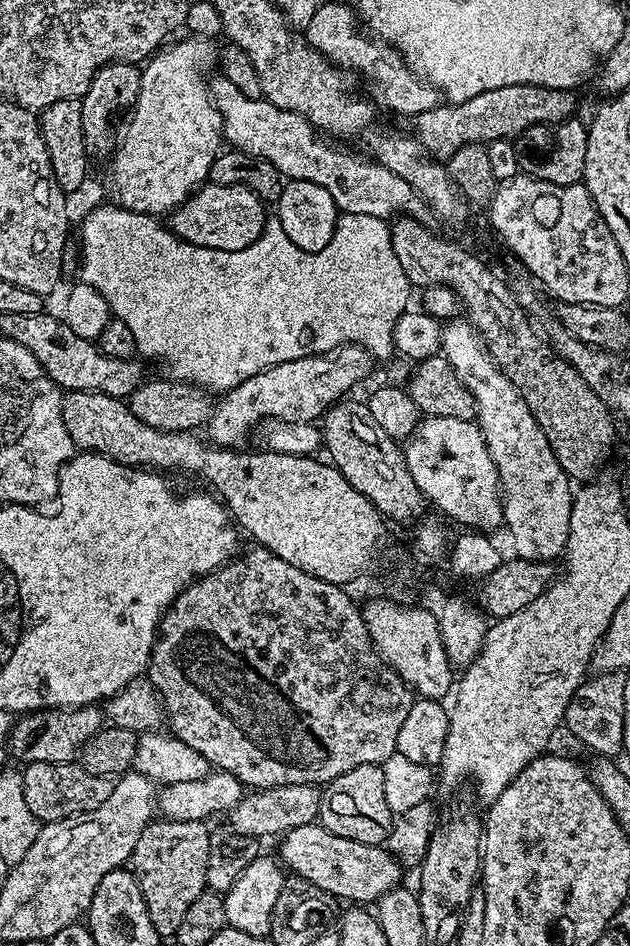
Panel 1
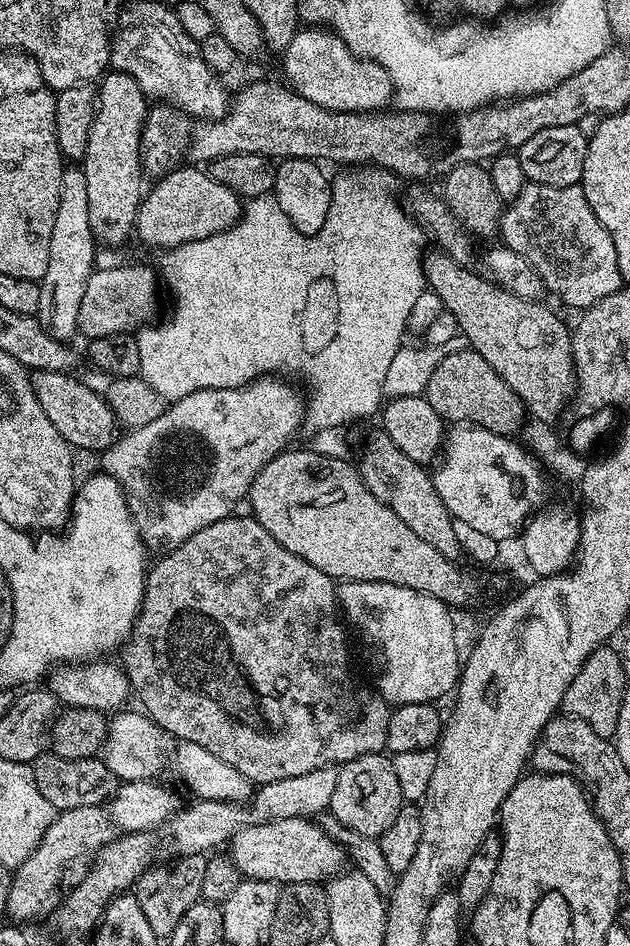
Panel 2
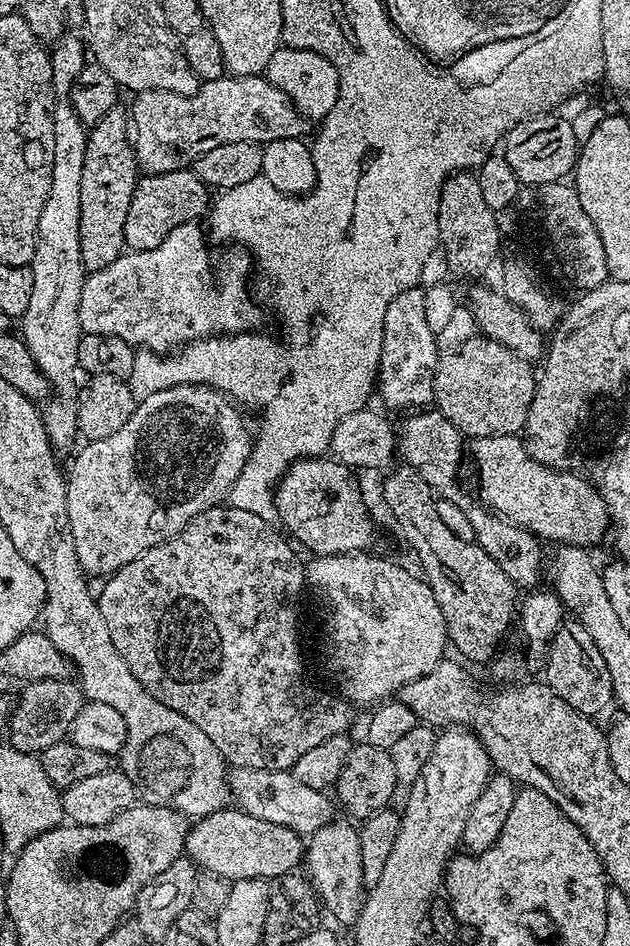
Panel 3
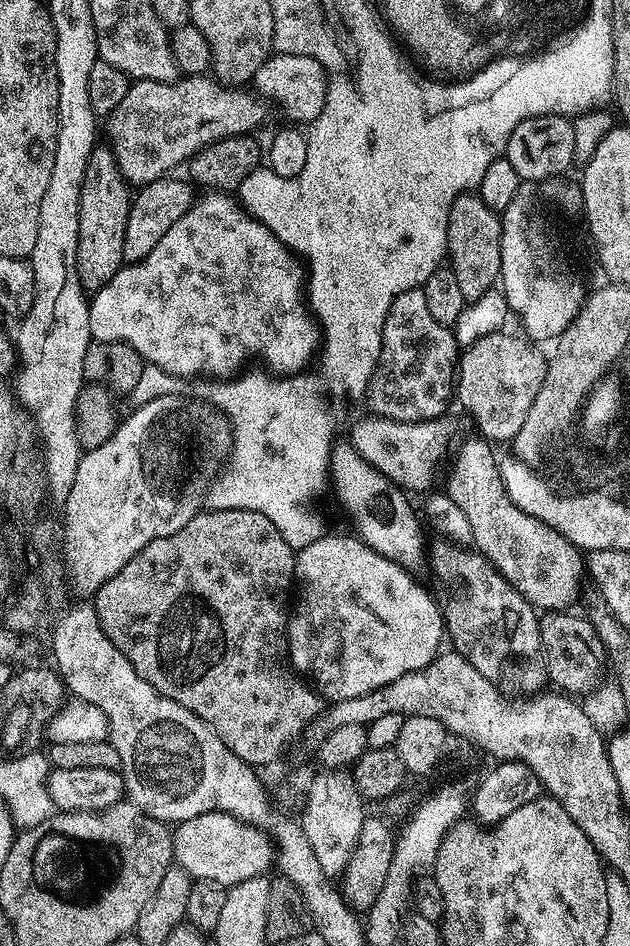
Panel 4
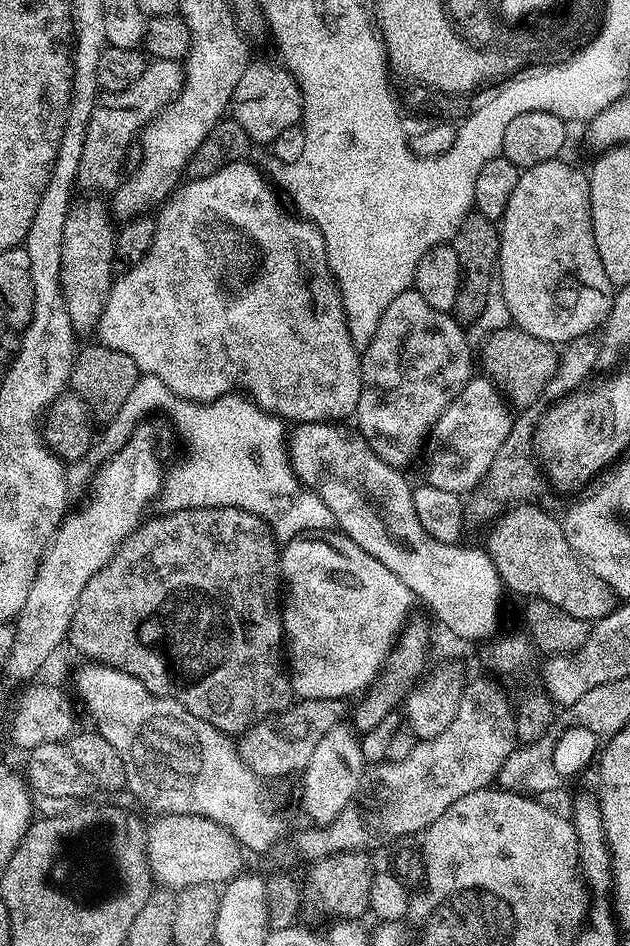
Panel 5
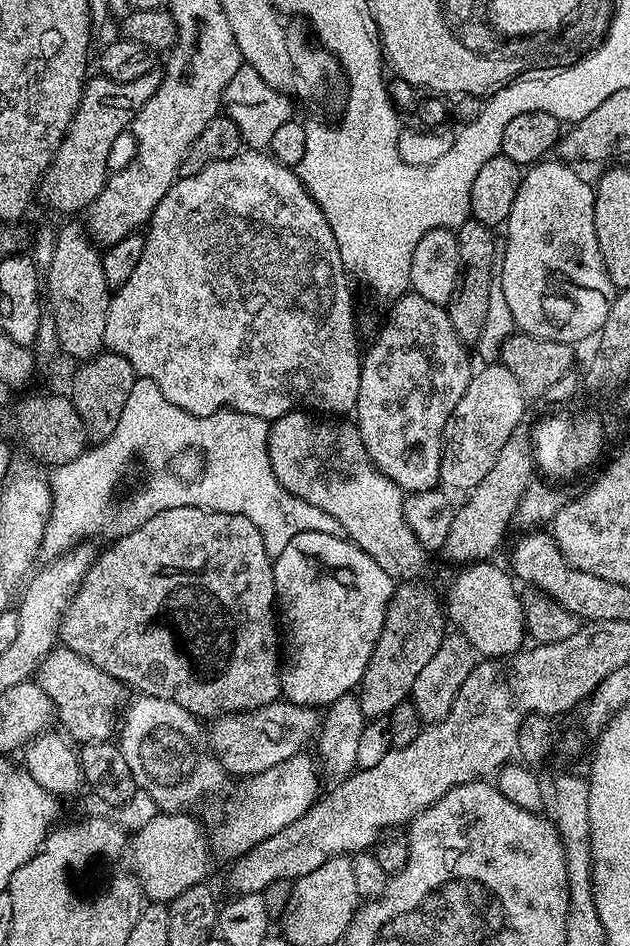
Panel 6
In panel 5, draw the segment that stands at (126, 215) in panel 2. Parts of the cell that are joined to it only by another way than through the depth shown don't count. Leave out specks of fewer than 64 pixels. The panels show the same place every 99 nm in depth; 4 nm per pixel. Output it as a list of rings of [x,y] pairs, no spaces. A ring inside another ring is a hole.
[[[88,194],[73,199],[66,214],[66,227],[62,234],[62,292],[66,298],[66,312],[70,314],[73,328],[95,329],[102,318],[106,298],[112,289],[114,271],[112,264],[117,263],[116,234],[114,213],[107,199],[96,194]]]

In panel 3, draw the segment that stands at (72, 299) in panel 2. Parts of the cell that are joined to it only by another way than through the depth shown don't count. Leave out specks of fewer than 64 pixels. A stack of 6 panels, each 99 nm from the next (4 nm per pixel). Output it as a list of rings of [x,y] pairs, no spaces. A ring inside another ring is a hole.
[[[65,34],[55,41],[51,49],[52,58],[52,85],[56,91],[56,105],[54,106],[54,170],[50,182],[50,194],[46,194],[46,206],[42,206],[42,218],[38,220],[38,242],[36,253],[30,265],[34,278],[34,290],[30,294],[30,306],[26,306],[26,314],[19,321],[19,331],[22,333],[24,345],[30,350],[36,365],[46,374],[49,385],[60,391],[60,397],[49,399],[43,405],[42,415],[46,432],[51,437],[53,445],[63,450],[72,444],[72,439],[77,439],[76,410],[78,407],[78,384],[76,388],[76,372],[80,368],[80,299],[82,286],[86,279],[82,250],[80,249],[80,231],[78,218],[82,214],[82,161],[86,158],[86,142],[89,129],[80,121],[72,105],[72,87],[78,74],[82,74],[86,63],[86,44],[73,34]]]

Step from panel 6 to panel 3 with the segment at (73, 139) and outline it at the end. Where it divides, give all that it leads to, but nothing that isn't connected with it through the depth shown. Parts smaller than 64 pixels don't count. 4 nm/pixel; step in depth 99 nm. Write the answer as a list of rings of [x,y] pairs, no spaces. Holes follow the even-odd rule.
[[[225,74],[216,80],[205,80],[200,85],[200,89],[192,96],[183,96],[182,94],[170,94],[154,90],[153,92],[141,92],[135,97],[136,100],[130,107],[130,128],[134,133],[134,147],[136,150],[137,165],[145,173],[154,172],[173,172],[174,170],[182,170],[183,168],[191,169],[195,165],[198,158],[202,158],[202,154],[207,154],[209,150],[214,150],[214,146],[226,146],[226,142],[250,142],[253,140],[255,144],[261,146],[274,142],[278,138],[301,138],[305,135],[304,124],[306,125],[306,117],[297,110],[294,102],[290,102],[290,98],[286,98],[286,94],[282,94],[282,90],[278,90],[278,86],[274,86],[267,78],[267,75],[259,76],[234,76]]]

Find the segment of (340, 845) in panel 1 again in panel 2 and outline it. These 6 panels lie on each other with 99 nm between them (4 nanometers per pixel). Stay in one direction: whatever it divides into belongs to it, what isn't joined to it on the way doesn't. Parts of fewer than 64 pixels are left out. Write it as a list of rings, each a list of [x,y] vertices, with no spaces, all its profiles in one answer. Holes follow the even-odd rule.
[[[303,816],[248,824],[232,835],[230,847],[230,859],[238,866],[241,877],[273,880],[281,886],[298,882],[320,884],[340,875],[346,864],[346,852],[339,840],[325,834],[319,823]]]

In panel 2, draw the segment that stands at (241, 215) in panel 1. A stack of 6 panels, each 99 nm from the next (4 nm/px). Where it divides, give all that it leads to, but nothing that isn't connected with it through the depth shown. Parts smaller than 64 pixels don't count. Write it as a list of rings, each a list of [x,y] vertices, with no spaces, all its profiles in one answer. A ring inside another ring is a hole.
[[[200,166],[173,167],[163,173],[156,185],[145,191],[136,215],[135,239],[140,239],[148,248],[167,250],[186,242],[198,242],[231,228],[242,215],[242,200],[234,190],[214,182]]]

